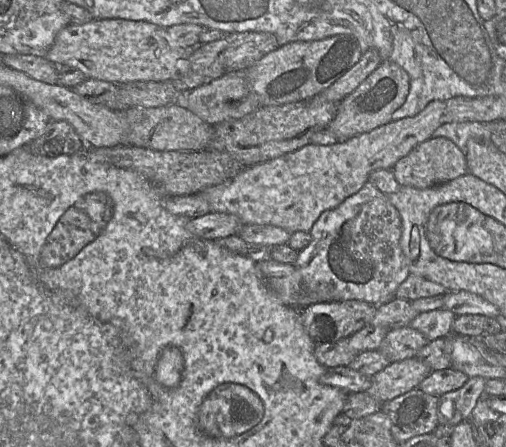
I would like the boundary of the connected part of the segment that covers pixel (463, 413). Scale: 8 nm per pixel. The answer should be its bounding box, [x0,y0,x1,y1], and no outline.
[438,377,485,426]

